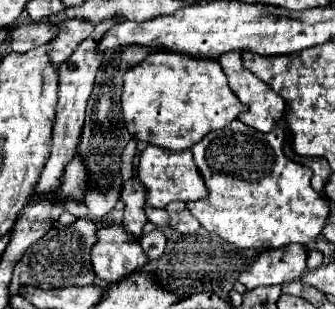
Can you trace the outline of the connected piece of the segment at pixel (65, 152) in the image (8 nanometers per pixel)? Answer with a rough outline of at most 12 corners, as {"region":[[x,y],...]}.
{"region":[[120,19],[98,23],[58,67],[52,153],[34,191],[60,185],[80,139],[100,67],[98,39]]}

